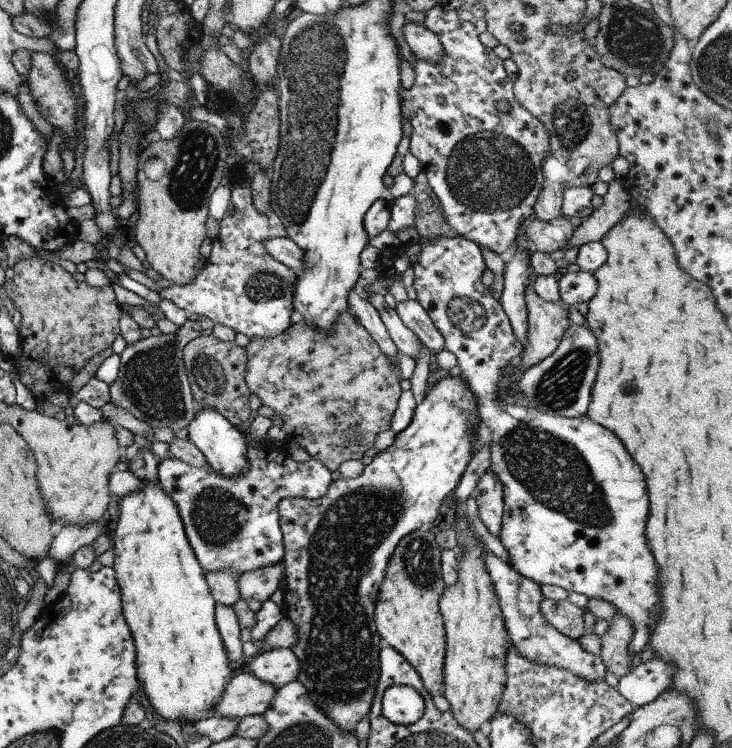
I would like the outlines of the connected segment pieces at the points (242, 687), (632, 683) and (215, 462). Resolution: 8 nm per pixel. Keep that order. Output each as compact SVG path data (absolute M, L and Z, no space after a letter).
M241 673L233 676L226 685L223 697L214 708L215 714L227 716L233 719L243 719L250 715L263 715L275 699L278 690L273 684L264 683L252 673Z
M654 657L620 678L617 691L633 705L641 707L650 704L665 690L670 689L672 678L674 664Z
M200 409L188 425L188 439L192 441L205 456L207 464L219 475L225 477L242 476L249 467L247 442L239 428L230 424L225 416L215 409Z

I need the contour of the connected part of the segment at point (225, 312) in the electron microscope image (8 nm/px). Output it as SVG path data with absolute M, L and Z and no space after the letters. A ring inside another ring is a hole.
M238 186L231 189L231 202L232 202L232 212L226 213L224 218L219 221L220 225L220 233L213 238L212 250L210 253L210 258L207 258L202 272L197 272L197 275L193 278L193 281L186 283L185 285L173 285L167 289L164 289L159 294L162 299L166 298L171 300L178 306L178 308L182 308L185 310L187 314L196 314L196 315L204 315L209 319L212 319L214 324L221 323L230 328L234 329L236 333L241 332L242 334L246 334L248 338L252 337L275 337L279 335L281 332L284 332L297 317L296 310L294 308L293 298L295 297L295 282L297 281L298 272L293 271L291 268L288 268L284 263L277 261L265 247L264 240L268 240L268 238L274 237L288 237L286 227L282 224L278 215L270 208L265 213L259 211L253 203L251 187L248 186Z

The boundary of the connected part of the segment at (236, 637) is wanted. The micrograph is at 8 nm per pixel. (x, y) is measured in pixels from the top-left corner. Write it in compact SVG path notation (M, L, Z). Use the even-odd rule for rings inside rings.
M216 603L215 621L222 635L230 662L238 660L242 655L241 629L238 625L238 617L232 606Z

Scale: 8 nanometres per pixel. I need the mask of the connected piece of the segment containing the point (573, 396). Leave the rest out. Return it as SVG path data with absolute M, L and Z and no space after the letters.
M586 324L570 326L554 353L523 372L518 382L518 391L522 394L522 399L517 401L518 405L557 417L586 415L599 364L594 333Z

